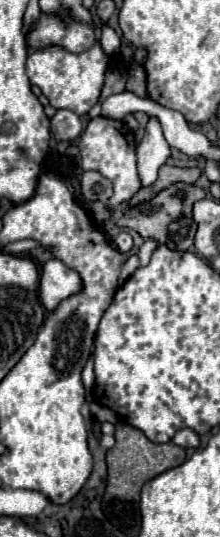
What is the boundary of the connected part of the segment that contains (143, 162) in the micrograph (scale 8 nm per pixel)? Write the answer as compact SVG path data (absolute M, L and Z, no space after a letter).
M150 118L146 126L146 134L142 142L136 146L138 176L142 186L150 186L156 180L158 168L168 160L168 156L170 156L170 146L164 140L162 128L158 126L158 122L154 122L154 118Z

